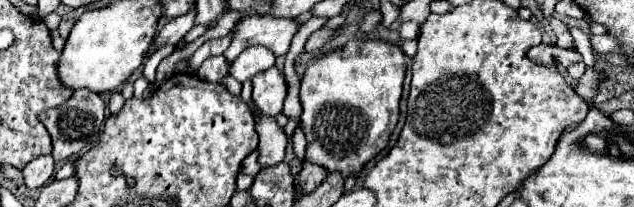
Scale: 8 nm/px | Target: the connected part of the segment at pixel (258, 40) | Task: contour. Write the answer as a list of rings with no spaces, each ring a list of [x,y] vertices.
[[[248,16],[232,28],[232,44],[226,48],[224,56],[232,62],[250,46],[266,46],[276,56],[284,56],[290,48],[292,36],[298,32],[294,20],[274,18],[274,16]]]

